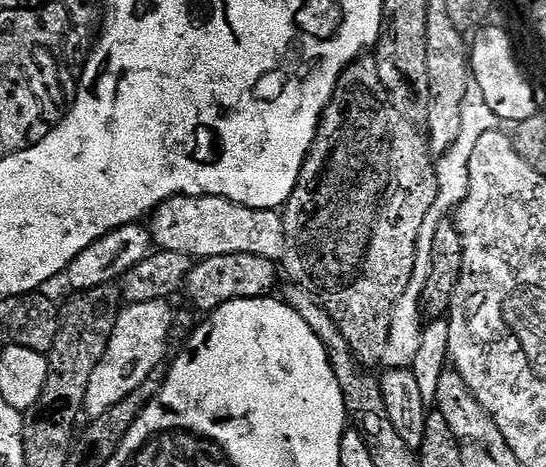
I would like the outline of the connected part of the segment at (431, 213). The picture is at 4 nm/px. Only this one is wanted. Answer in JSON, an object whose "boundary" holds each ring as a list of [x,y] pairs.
{"boundary":[[[475,85],[469,86],[466,101],[462,101],[462,129],[458,133],[458,141],[454,141],[454,145],[450,145],[450,149],[446,154],[439,156],[438,162],[435,164],[436,200],[426,213],[426,221],[420,230],[422,249],[425,254],[430,255],[434,249],[434,233],[438,229],[438,225],[445,222],[447,215],[444,214],[448,210],[449,214],[453,209],[459,207],[470,189],[472,180],[470,168],[473,166],[470,161],[470,153],[474,153],[474,145],[478,141],[478,137],[482,137],[482,133],[487,131],[497,130],[501,123],[502,120],[494,113],[494,109],[490,109],[490,105],[486,105],[486,101],[482,97],[482,89]]]}

